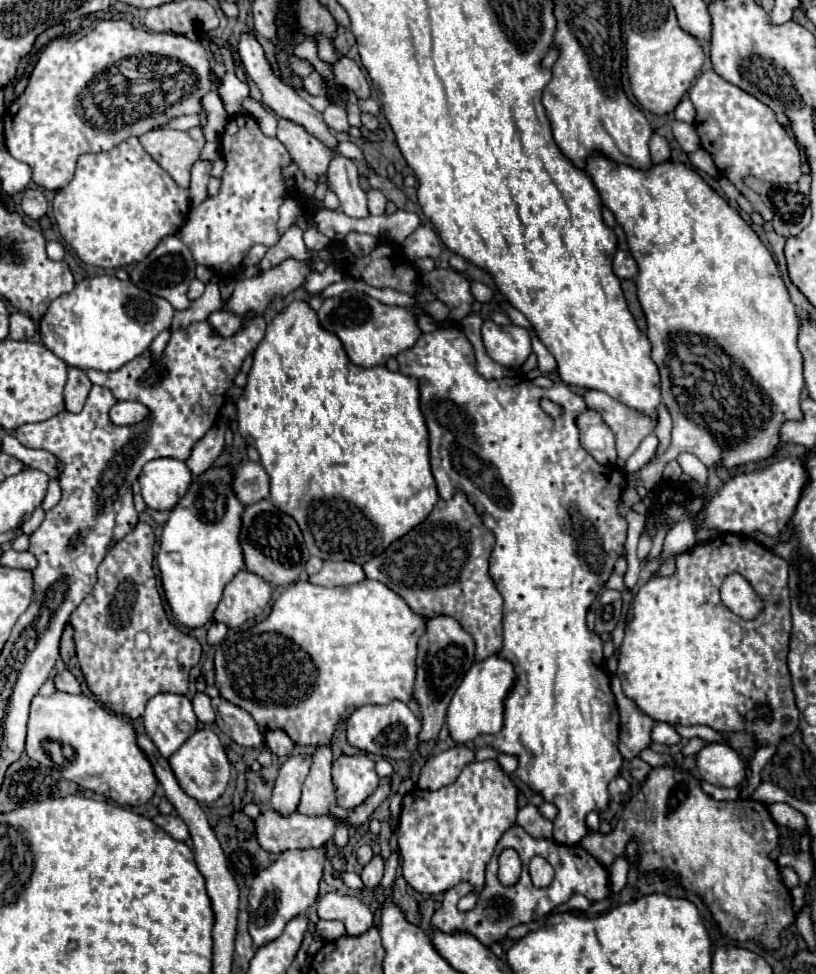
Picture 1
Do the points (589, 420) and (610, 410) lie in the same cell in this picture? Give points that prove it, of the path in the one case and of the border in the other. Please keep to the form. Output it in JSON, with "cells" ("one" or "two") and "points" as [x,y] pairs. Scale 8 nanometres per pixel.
{"cells":"two","points":[[588,409],[599,412],[603,422],[615,433],[617,445],[616,465]]}

